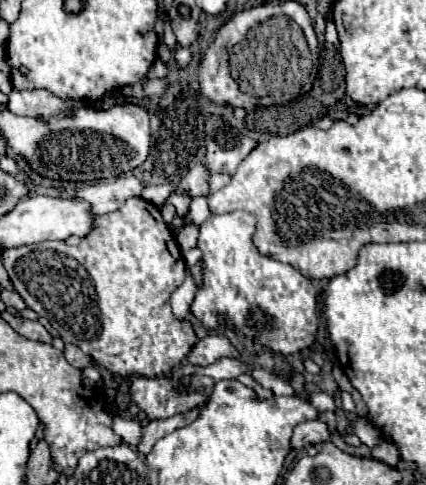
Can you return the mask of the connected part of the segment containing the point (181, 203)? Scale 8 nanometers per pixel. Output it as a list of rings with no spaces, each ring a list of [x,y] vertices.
[[[171,194],[171,196],[165,200],[165,204],[173,204],[179,214],[185,214],[187,208],[189,208],[189,204],[191,204],[191,200],[189,200],[187,194]]]

